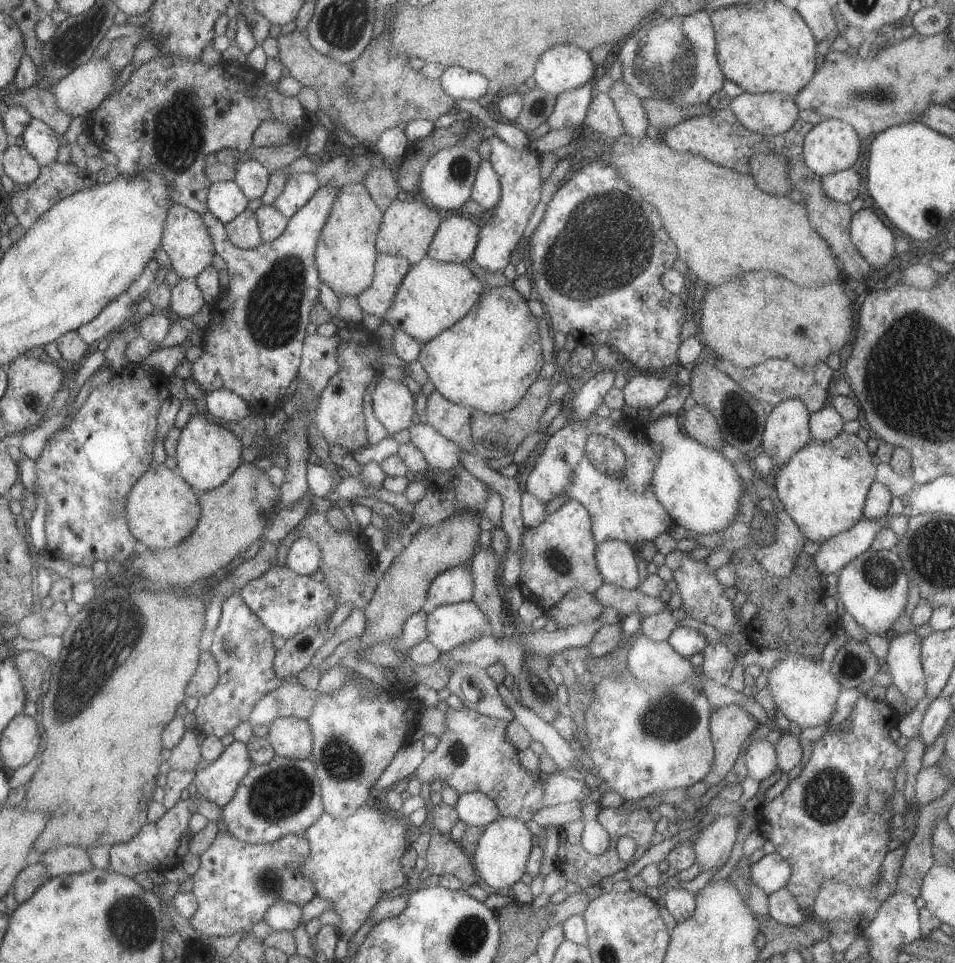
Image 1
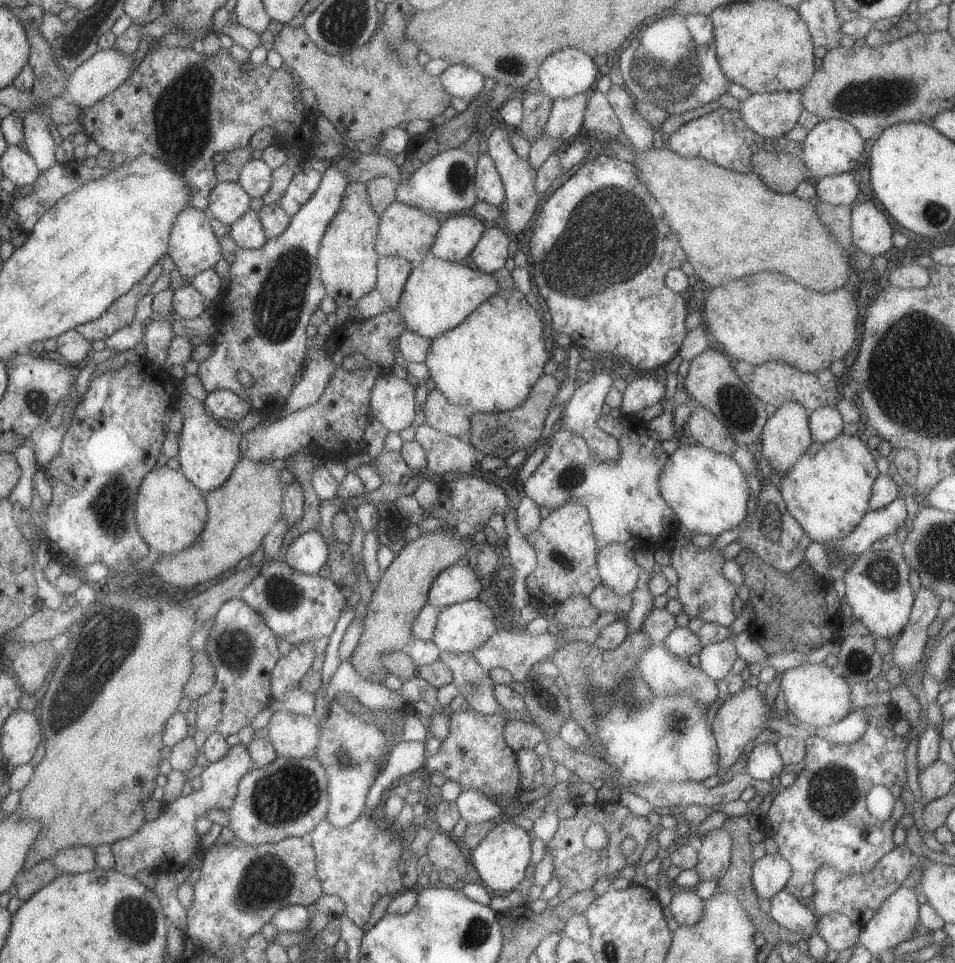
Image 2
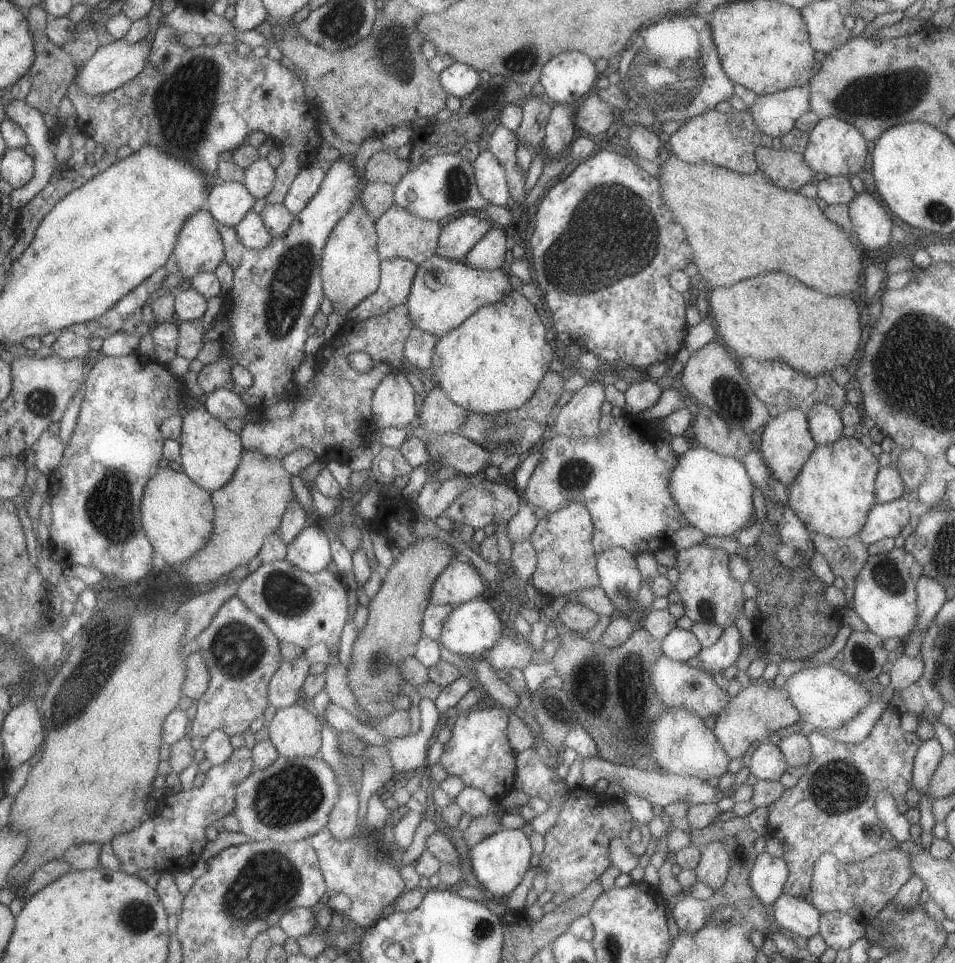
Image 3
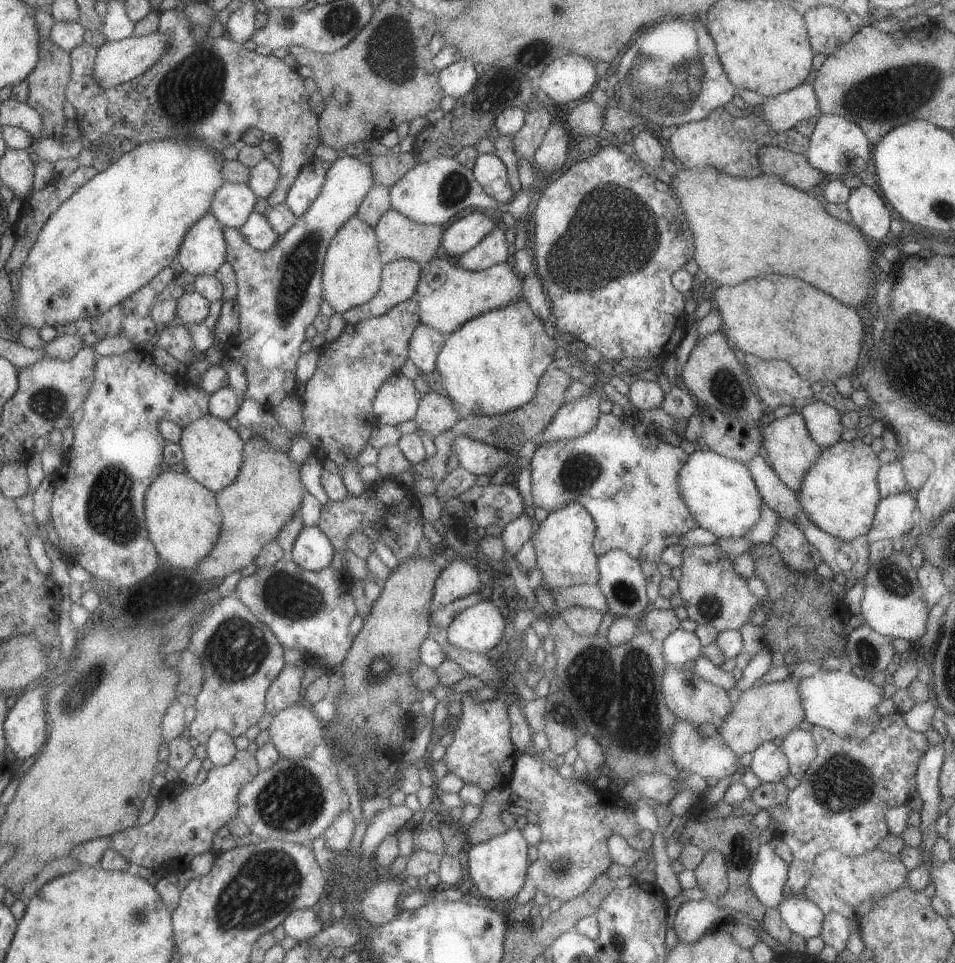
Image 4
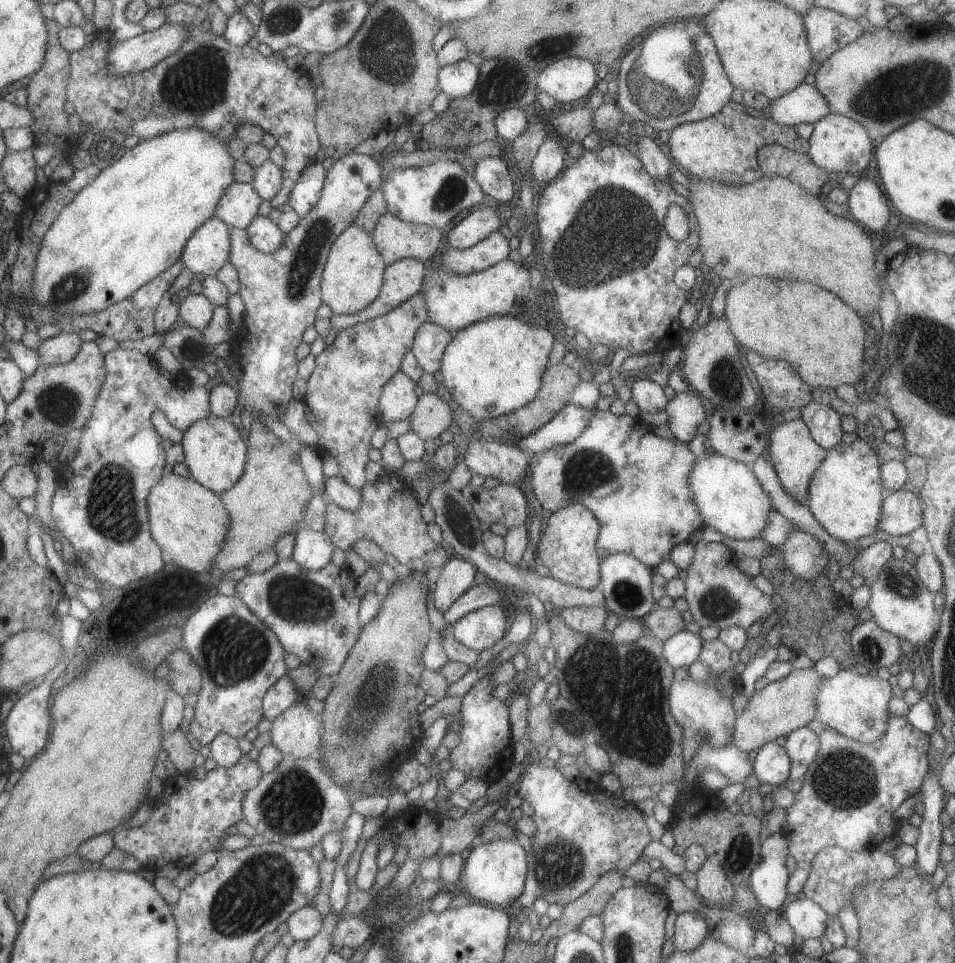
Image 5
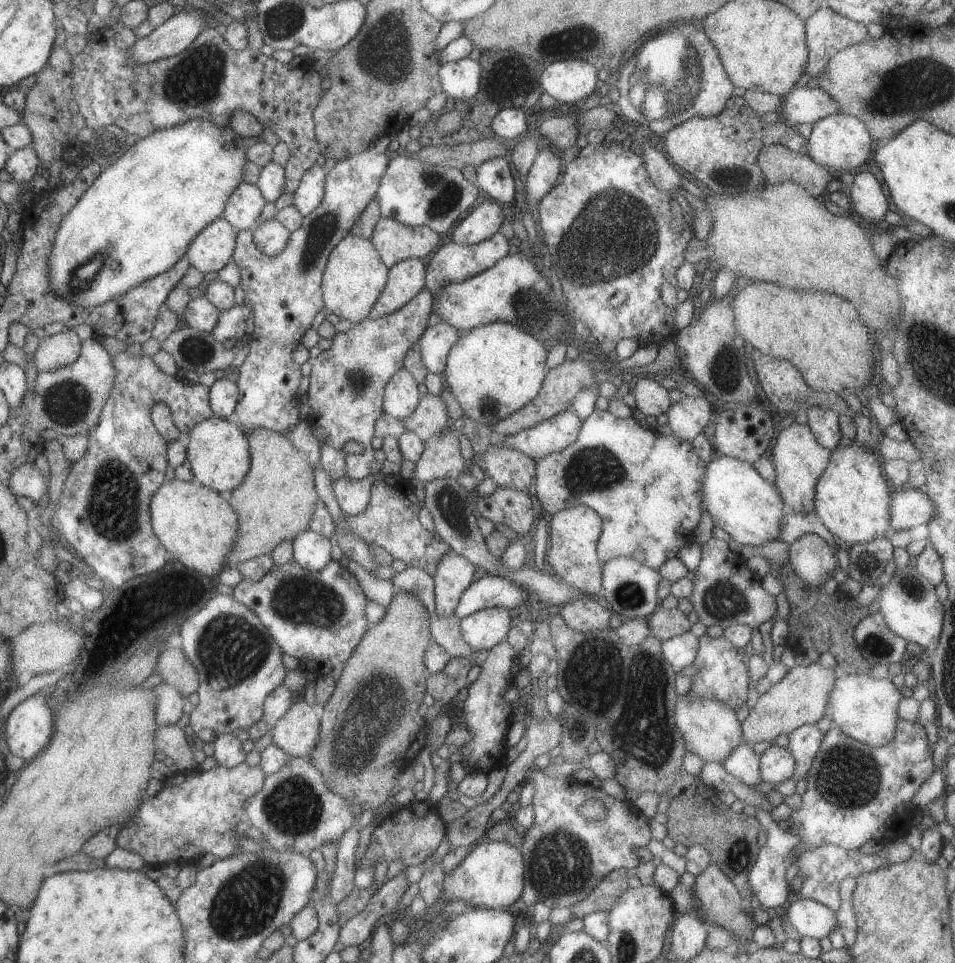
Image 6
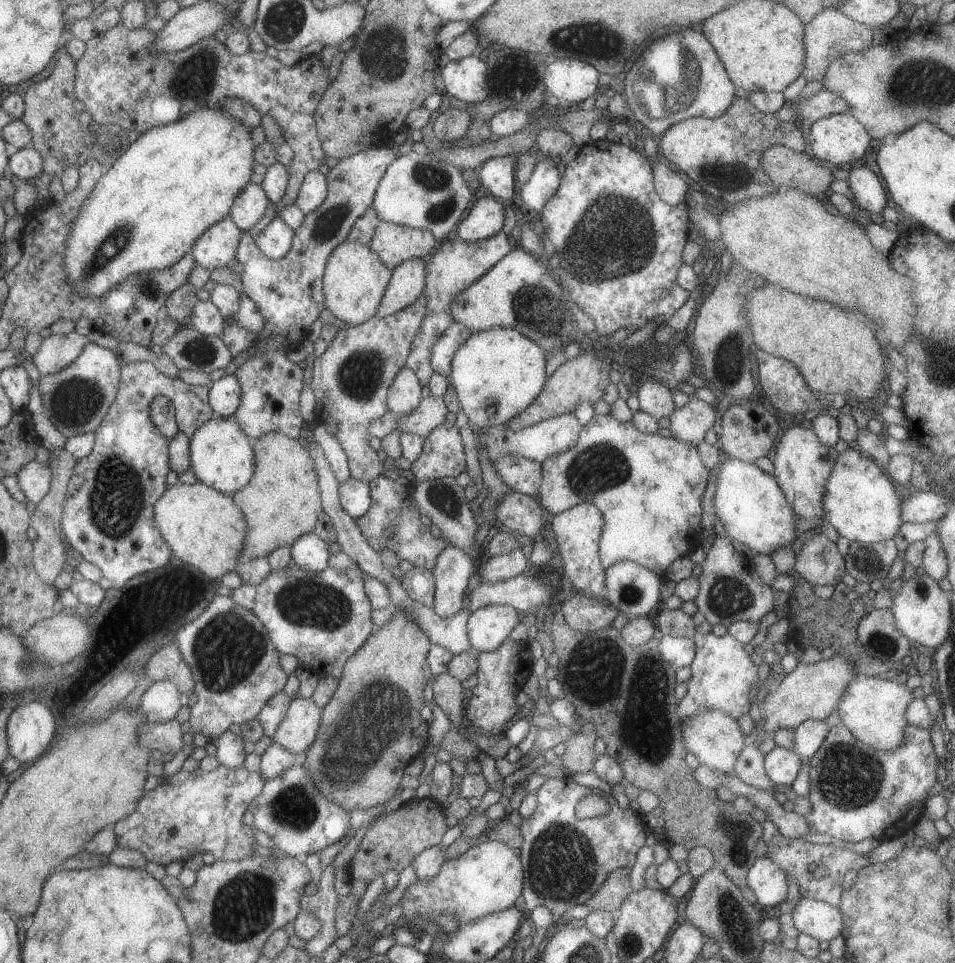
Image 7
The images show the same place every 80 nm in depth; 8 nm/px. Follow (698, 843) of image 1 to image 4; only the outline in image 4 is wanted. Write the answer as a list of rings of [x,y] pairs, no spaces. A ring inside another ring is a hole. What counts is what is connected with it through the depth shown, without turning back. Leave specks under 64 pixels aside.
[[[705,849],[705,856],[694,870],[694,875],[696,876],[696,886],[704,892],[705,898],[714,901],[727,892],[728,874],[726,873],[724,858],[720,851]]]

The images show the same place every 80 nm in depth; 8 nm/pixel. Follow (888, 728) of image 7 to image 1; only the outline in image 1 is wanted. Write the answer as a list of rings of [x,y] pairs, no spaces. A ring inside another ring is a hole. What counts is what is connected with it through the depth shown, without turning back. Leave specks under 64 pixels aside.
[[[784,652],[783,659],[769,670],[765,687],[771,692],[775,710],[780,710],[789,722],[797,724],[801,729],[828,723],[835,710],[837,695],[843,690],[839,681],[822,663],[791,652]]]

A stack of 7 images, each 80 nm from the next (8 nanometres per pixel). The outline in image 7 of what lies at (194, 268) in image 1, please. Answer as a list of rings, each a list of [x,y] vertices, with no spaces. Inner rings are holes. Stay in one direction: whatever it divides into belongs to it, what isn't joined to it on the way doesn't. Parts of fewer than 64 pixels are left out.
[[[227,215],[207,228],[194,242],[189,253],[197,266],[212,271],[224,267],[229,264],[229,260],[235,258],[241,236],[242,231]]]

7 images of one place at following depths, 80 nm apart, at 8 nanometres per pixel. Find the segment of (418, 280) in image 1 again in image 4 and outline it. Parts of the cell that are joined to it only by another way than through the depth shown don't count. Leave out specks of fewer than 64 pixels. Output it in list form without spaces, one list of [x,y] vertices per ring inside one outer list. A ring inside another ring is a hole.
[[[433,257],[420,265],[419,282],[413,296],[419,320],[426,327],[449,335],[469,319],[524,300],[522,278],[505,261],[486,269],[468,271],[445,258]]]

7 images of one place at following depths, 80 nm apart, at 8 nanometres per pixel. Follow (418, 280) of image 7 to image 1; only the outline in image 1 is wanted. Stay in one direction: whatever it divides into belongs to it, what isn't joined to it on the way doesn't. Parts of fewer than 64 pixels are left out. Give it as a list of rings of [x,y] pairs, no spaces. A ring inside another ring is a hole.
[[[376,253],[374,259],[372,283],[356,296],[359,308],[370,321],[383,318],[411,265],[403,257],[387,253]]]

